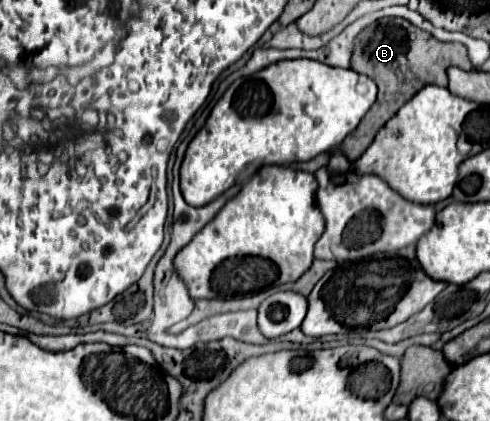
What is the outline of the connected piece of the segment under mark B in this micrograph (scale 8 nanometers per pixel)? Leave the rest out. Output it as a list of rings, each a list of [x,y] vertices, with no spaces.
[[[380,18],[380,22],[366,26],[358,34],[352,50],[352,70],[366,74],[378,84],[376,100],[390,100],[390,106],[396,108],[404,106],[426,84],[446,86],[446,68],[450,66],[472,70],[466,46],[440,42],[404,18]]]

